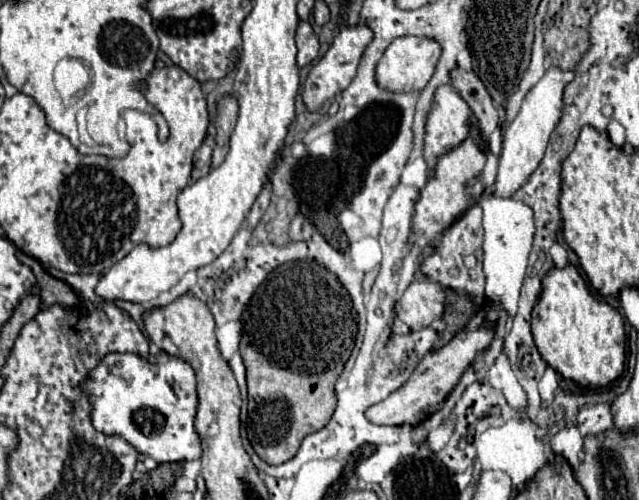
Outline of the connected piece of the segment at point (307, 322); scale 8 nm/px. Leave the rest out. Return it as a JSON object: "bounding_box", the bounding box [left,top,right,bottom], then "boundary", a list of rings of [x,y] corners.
{"bounding_box":[239,261,357,465],"boundary":[[[291,261],[271,271],[243,315],[239,353],[247,369],[247,437],[269,465],[289,461],[301,441],[323,429],[335,411],[335,381],[351,355],[357,315],[341,283],[315,261]]]}

